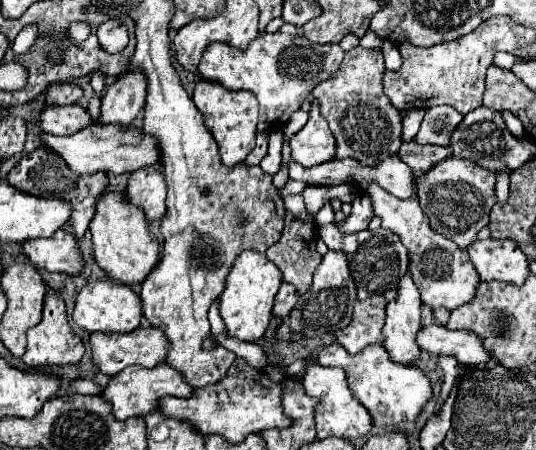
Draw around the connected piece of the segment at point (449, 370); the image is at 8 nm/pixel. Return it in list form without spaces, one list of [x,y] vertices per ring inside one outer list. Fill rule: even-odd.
[[[440,355],[438,357],[438,365],[442,367],[442,371],[444,371],[444,383],[442,383],[442,391],[440,391],[440,395],[438,395],[438,403],[436,403],[436,413],[440,411],[440,407],[444,405],[444,399],[446,399],[446,395],[450,395],[450,391],[452,391],[452,387],[454,387],[454,379],[456,379],[456,375],[458,375],[458,361],[454,359],[454,357],[448,357],[448,355]]]

